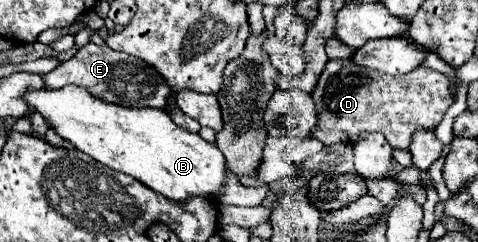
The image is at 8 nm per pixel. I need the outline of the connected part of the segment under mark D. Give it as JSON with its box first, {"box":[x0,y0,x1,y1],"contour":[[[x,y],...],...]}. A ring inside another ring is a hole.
{"box":[310,59,458,149],"contour":[[[330,59],[312,91],[318,123],[310,135],[320,139],[324,145],[334,145],[340,141],[354,143],[356,137],[366,131],[382,131],[392,147],[408,149],[416,129],[434,129],[442,121],[444,113],[454,103],[458,85],[458,79],[448,79],[444,73],[424,65],[406,75],[388,75],[364,69],[350,59]],[[450,81],[456,85],[454,91],[450,91]]]}

